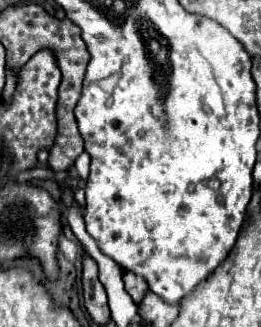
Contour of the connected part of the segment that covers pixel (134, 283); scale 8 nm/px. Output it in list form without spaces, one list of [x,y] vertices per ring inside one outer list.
[[[125,271],[123,281],[125,281],[125,291],[133,297],[133,301],[135,301],[135,303],[141,301],[141,297],[143,297],[145,291],[147,291],[147,283],[145,283],[141,277],[137,277],[135,273],[131,273],[131,271]]]

